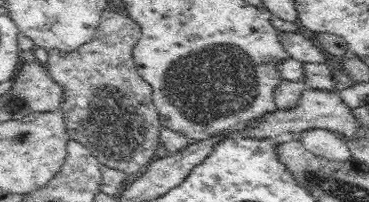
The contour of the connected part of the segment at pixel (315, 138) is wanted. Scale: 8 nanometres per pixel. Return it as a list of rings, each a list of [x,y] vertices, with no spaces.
[[[310,129],[301,133],[301,142],[312,153],[334,161],[352,159],[348,144],[336,132]]]

